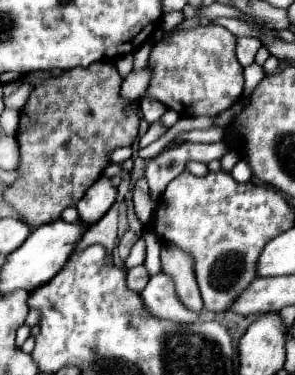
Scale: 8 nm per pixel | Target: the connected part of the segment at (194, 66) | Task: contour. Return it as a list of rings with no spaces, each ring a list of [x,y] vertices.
[[[200,25],[190,31],[170,33],[170,39],[154,45],[150,53],[148,63],[154,67],[154,75],[144,95],[164,103],[168,109],[174,109],[180,117],[220,115],[240,101],[244,93],[242,65],[234,55],[234,47],[236,37],[220,25]]]

